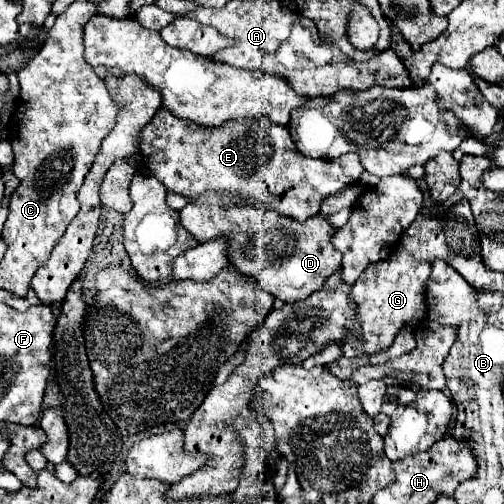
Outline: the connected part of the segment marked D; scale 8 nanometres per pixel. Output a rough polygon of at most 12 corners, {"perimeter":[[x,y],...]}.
{"perimeter":[[188,203],[198,243],[226,237],[230,265],[284,303],[340,269],[322,215]]}

